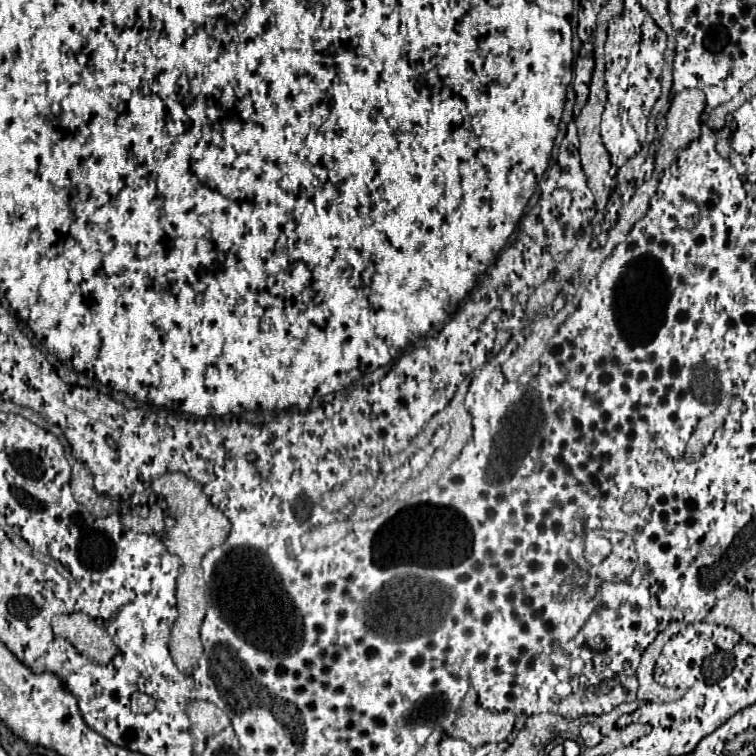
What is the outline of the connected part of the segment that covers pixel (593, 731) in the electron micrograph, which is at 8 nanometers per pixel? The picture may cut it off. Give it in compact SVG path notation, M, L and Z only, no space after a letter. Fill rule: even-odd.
M590 722L583 723L583 739L584 744L599 744L602 741L602 735L596 727L594 727Z

